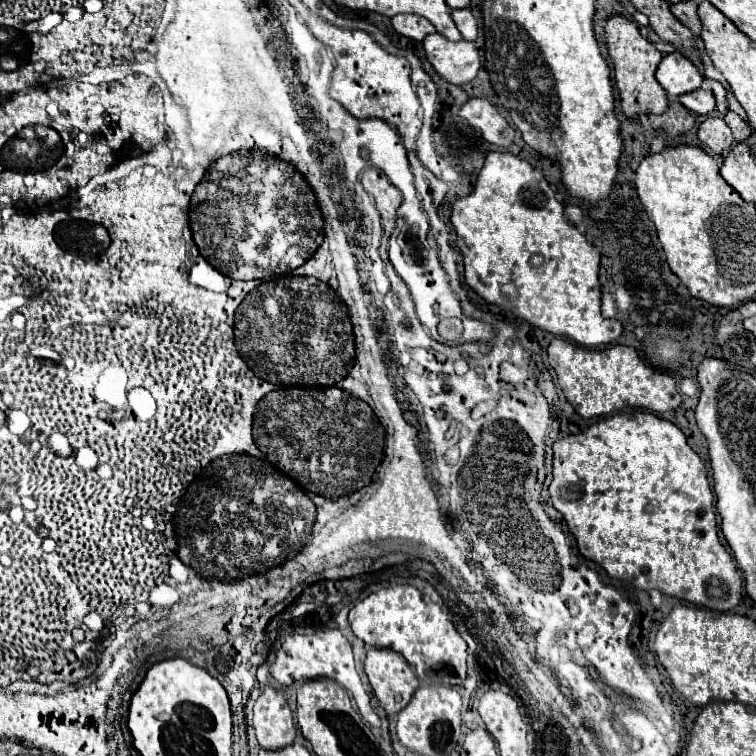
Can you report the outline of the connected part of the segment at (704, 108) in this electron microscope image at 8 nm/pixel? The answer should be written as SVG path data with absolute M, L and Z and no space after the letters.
M696 90L696 92L688 92L684 96L678 98L678 102L682 106L686 106L690 112L694 114L700 114L700 116L708 116L714 112L716 108L716 100L714 100L714 94L710 90Z

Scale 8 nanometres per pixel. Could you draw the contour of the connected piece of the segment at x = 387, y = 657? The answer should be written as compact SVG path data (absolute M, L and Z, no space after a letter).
M386 648L368 650L364 672L386 714L400 712L420 684L412 666L400 654Z

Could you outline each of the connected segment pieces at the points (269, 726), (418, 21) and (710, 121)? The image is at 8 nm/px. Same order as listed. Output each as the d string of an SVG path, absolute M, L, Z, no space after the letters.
M264 688L254 704L256 740L262 748L284 748L294 742L296 728L286 698L274 690Z
M396 14L392 18L392 26L398 34L412 38L412 40L418 40L418 42L424 40L428 34L436 32L432 22L428 22L422 16L416 16L416 14Z
M708 116L700 126L698 126L698 140L712 152L712 154L726 154L732 146L732 132L728 124L720 116Z

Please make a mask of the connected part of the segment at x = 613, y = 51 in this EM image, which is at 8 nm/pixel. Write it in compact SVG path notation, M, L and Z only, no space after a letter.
M610 16L604 26L608 56L614 66L614 78L622 100L622 114L630 120L638 120L644 114L664 114L668 110L668 96L654 78L656 66L662 60L662 54L654 48L652 42L642 38L638 26L624 16Z

